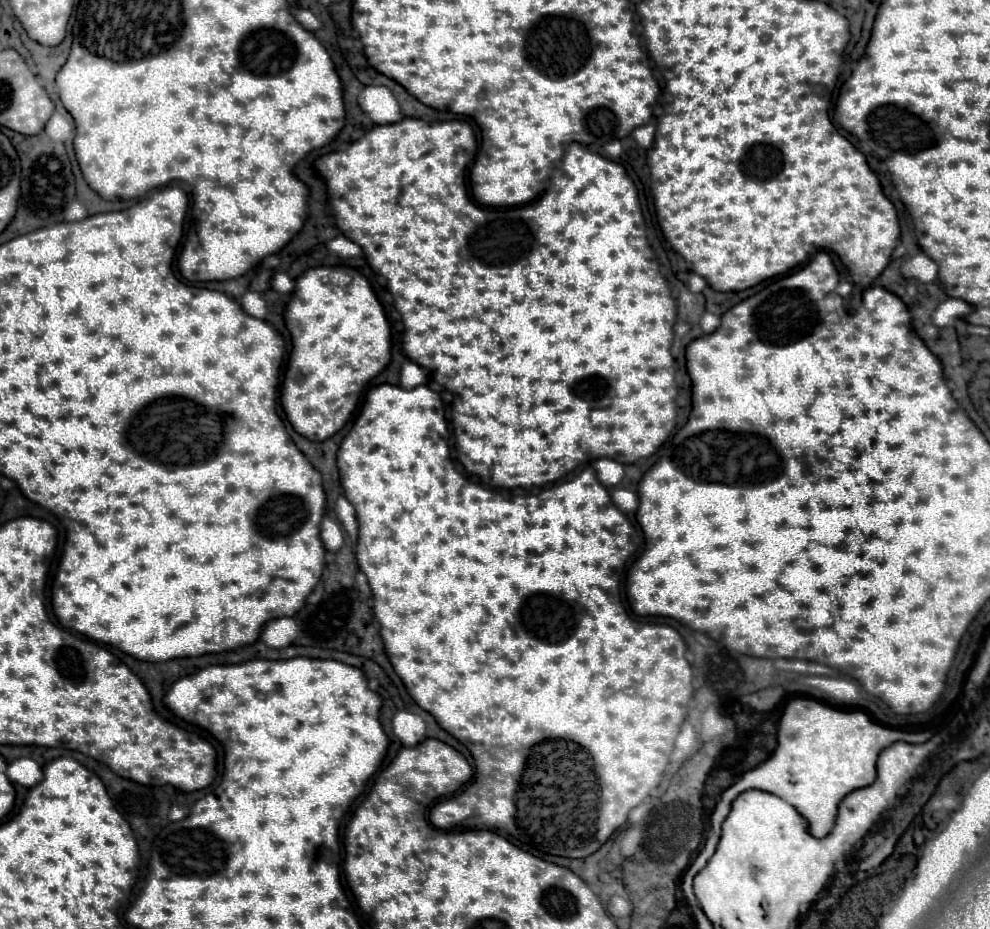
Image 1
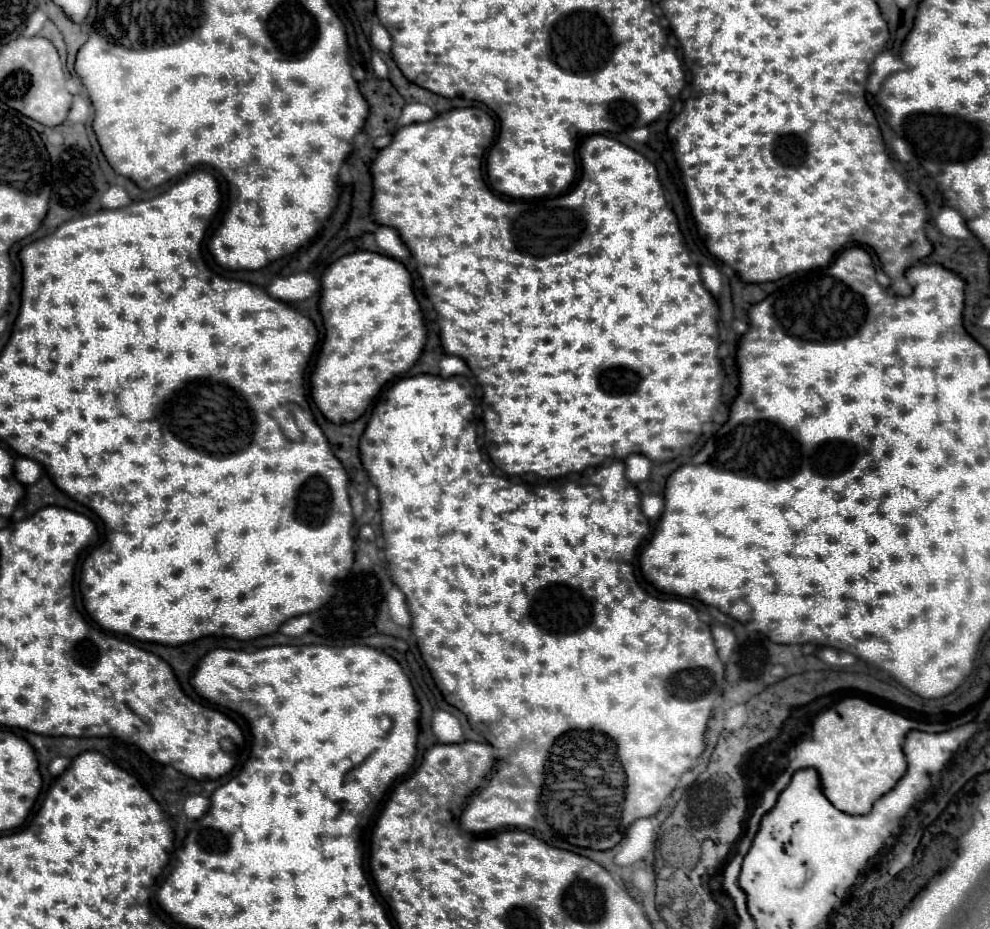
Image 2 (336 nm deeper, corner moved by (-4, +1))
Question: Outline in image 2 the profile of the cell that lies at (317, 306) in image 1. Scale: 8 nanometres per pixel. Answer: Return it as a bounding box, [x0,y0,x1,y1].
[311,251,427,423]

